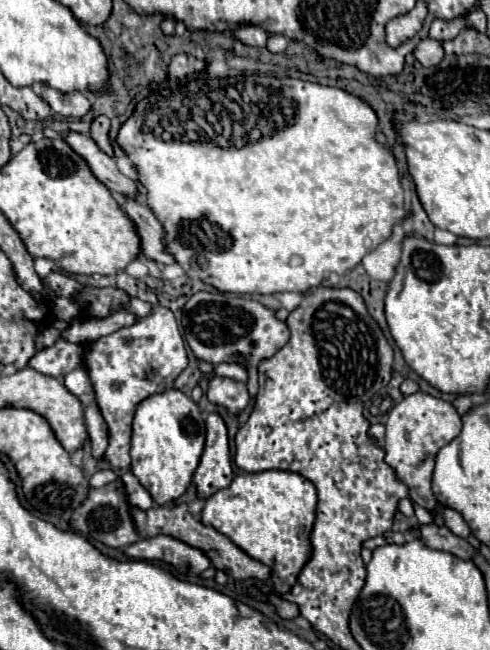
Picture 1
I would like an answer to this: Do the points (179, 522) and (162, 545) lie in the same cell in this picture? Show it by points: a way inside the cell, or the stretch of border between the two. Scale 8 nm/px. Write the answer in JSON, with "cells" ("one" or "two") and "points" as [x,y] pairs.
{"cells":"two","points":[[141,539],[165,534],[182,540],[183,543],[190,544],[191,547],[199,548],[199,551],[205,554]]}

